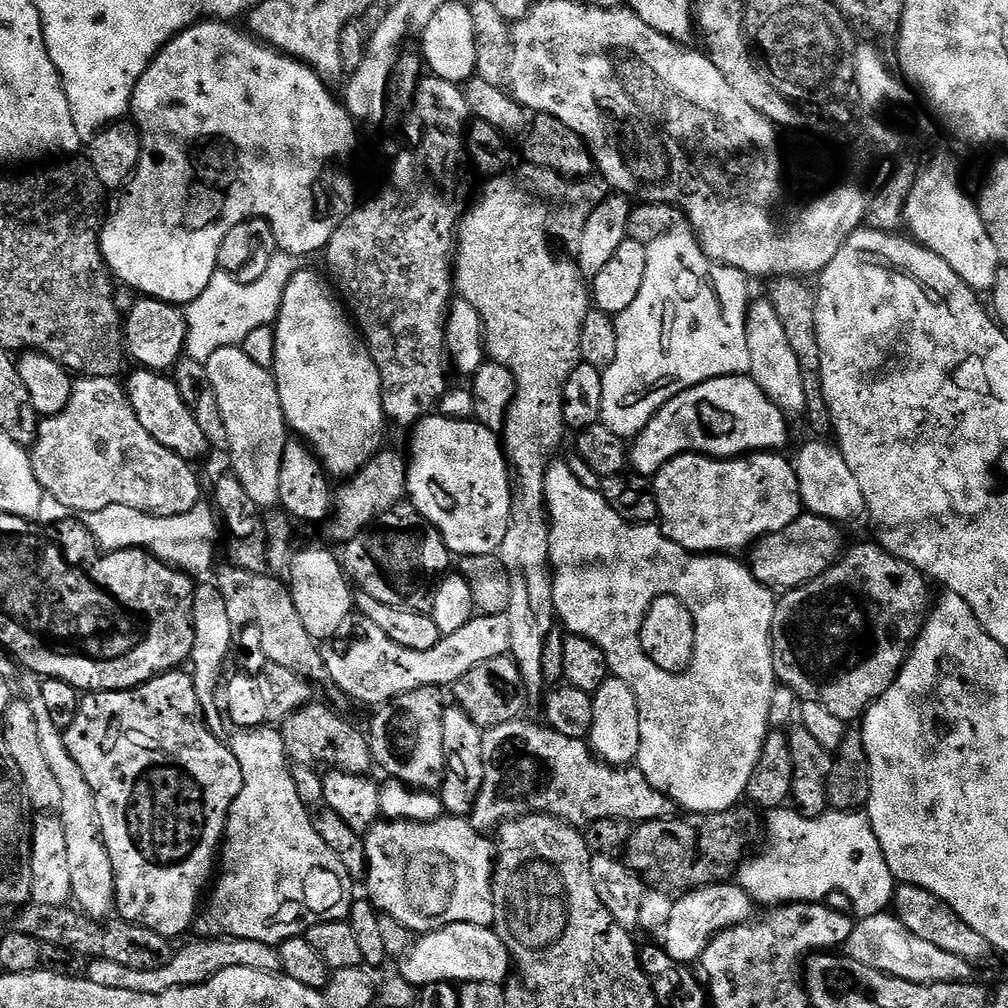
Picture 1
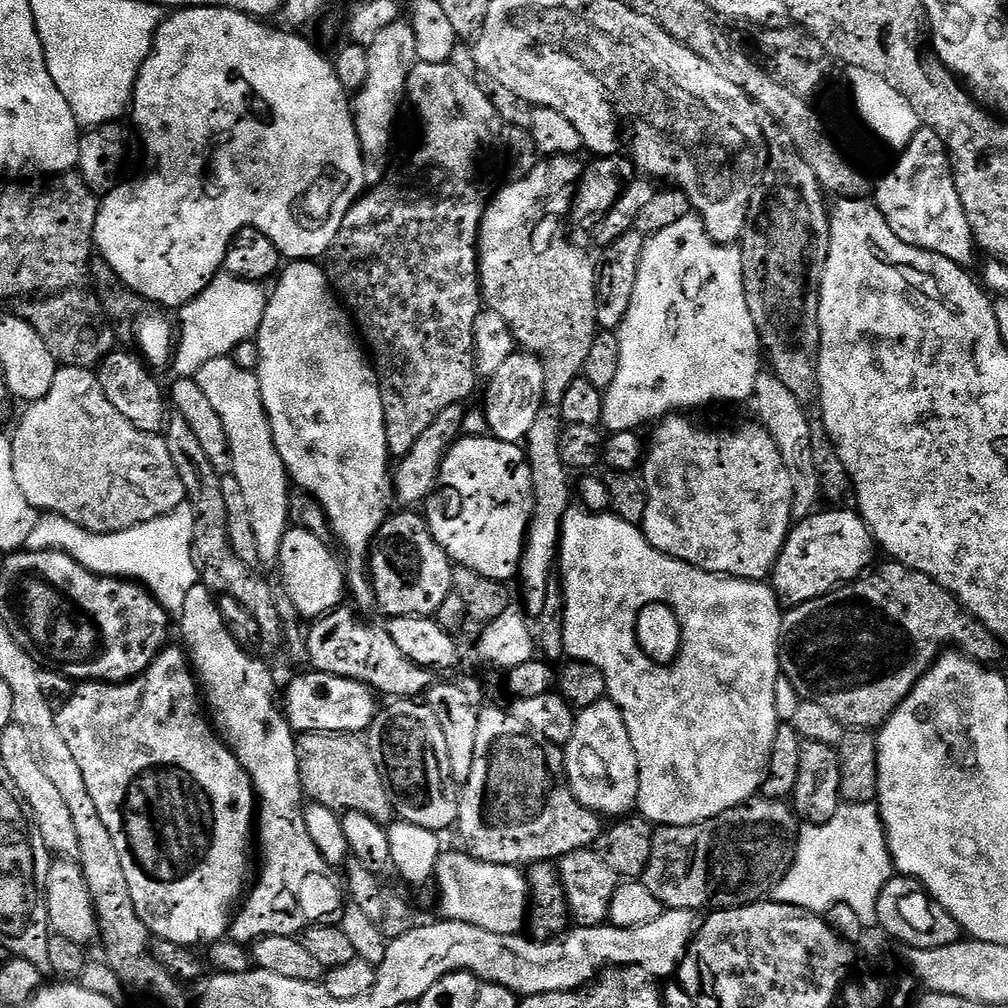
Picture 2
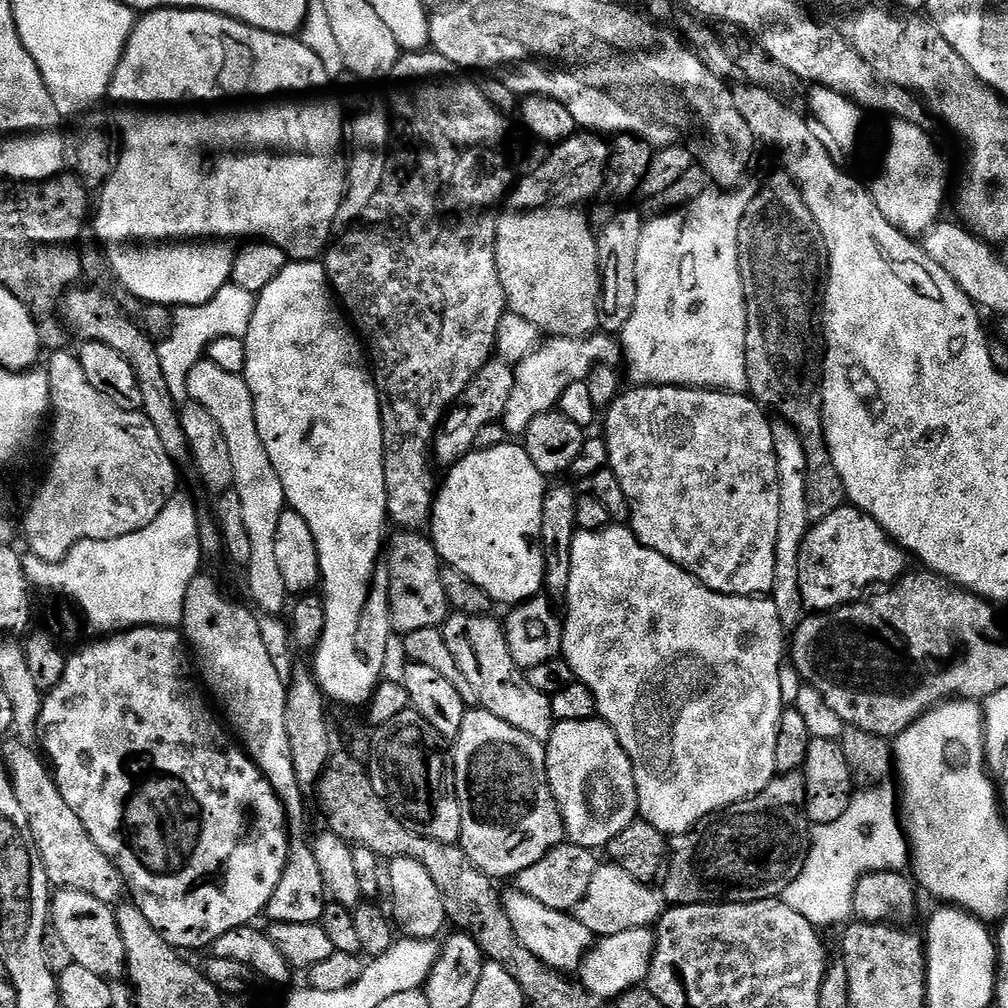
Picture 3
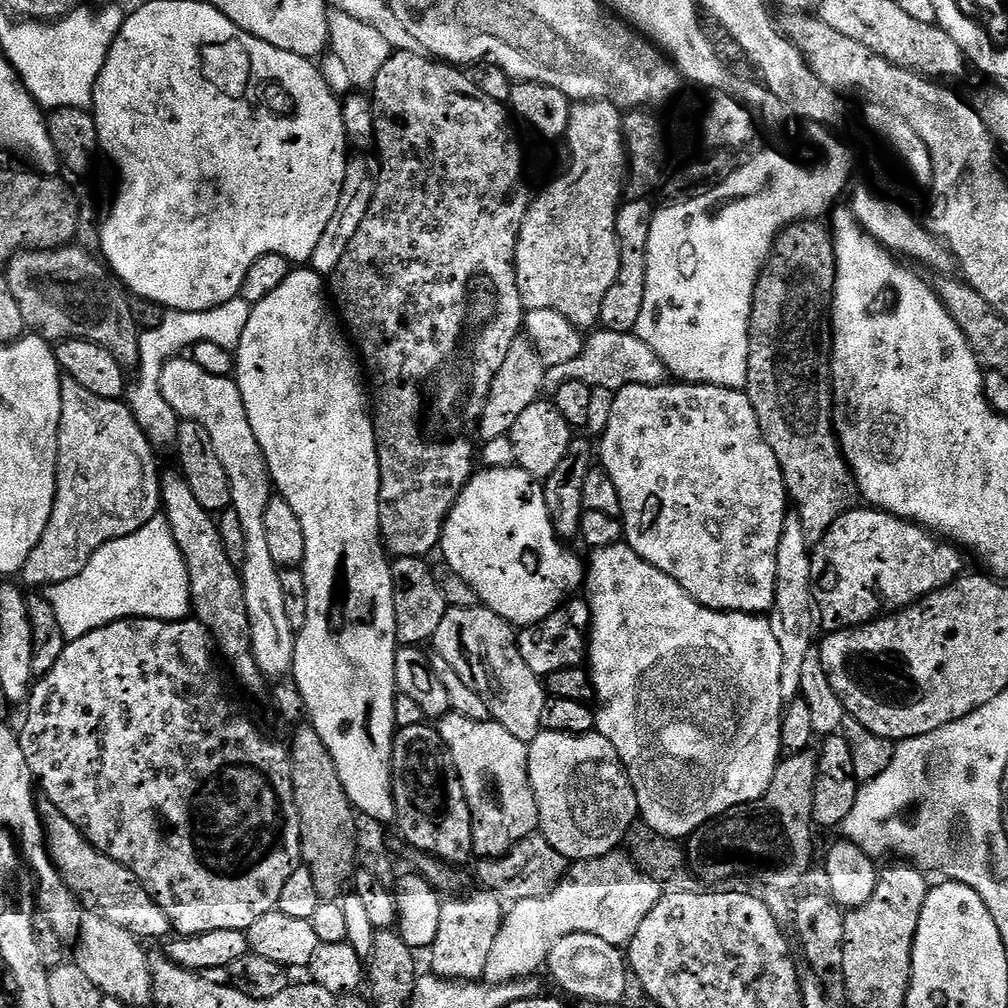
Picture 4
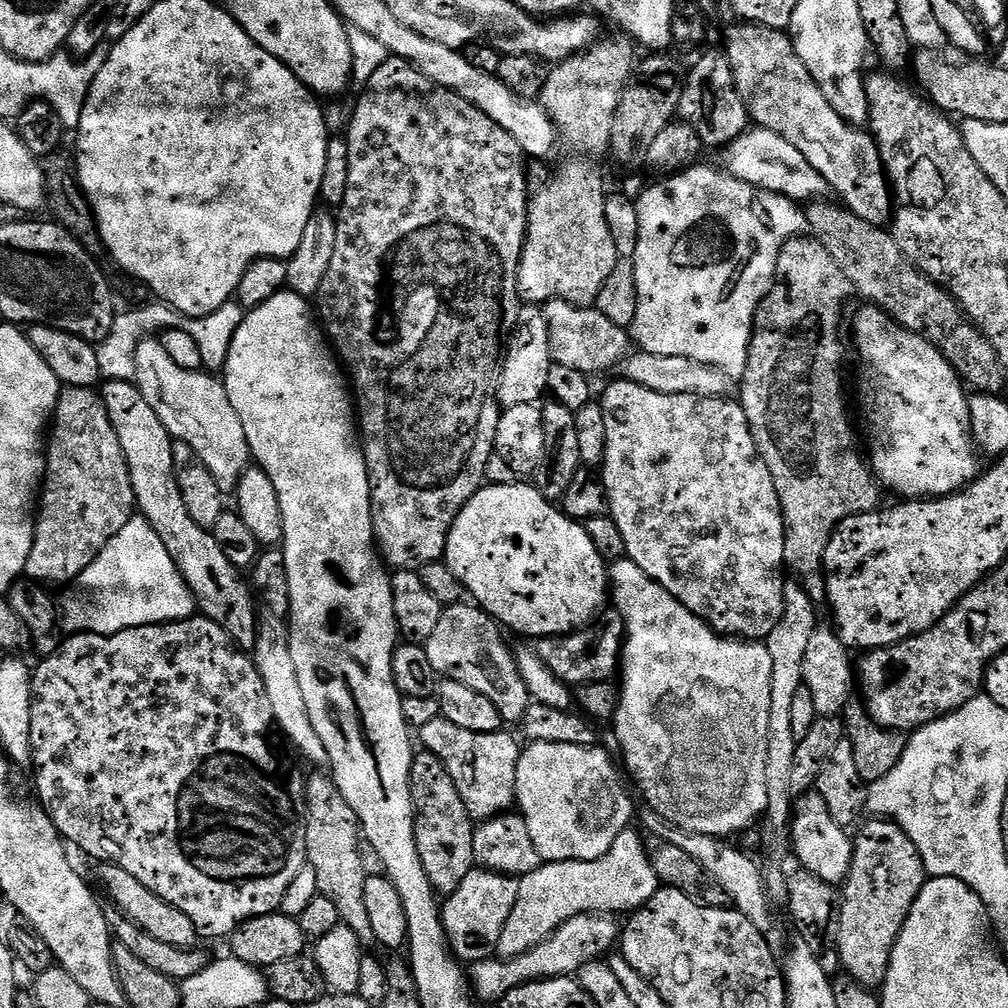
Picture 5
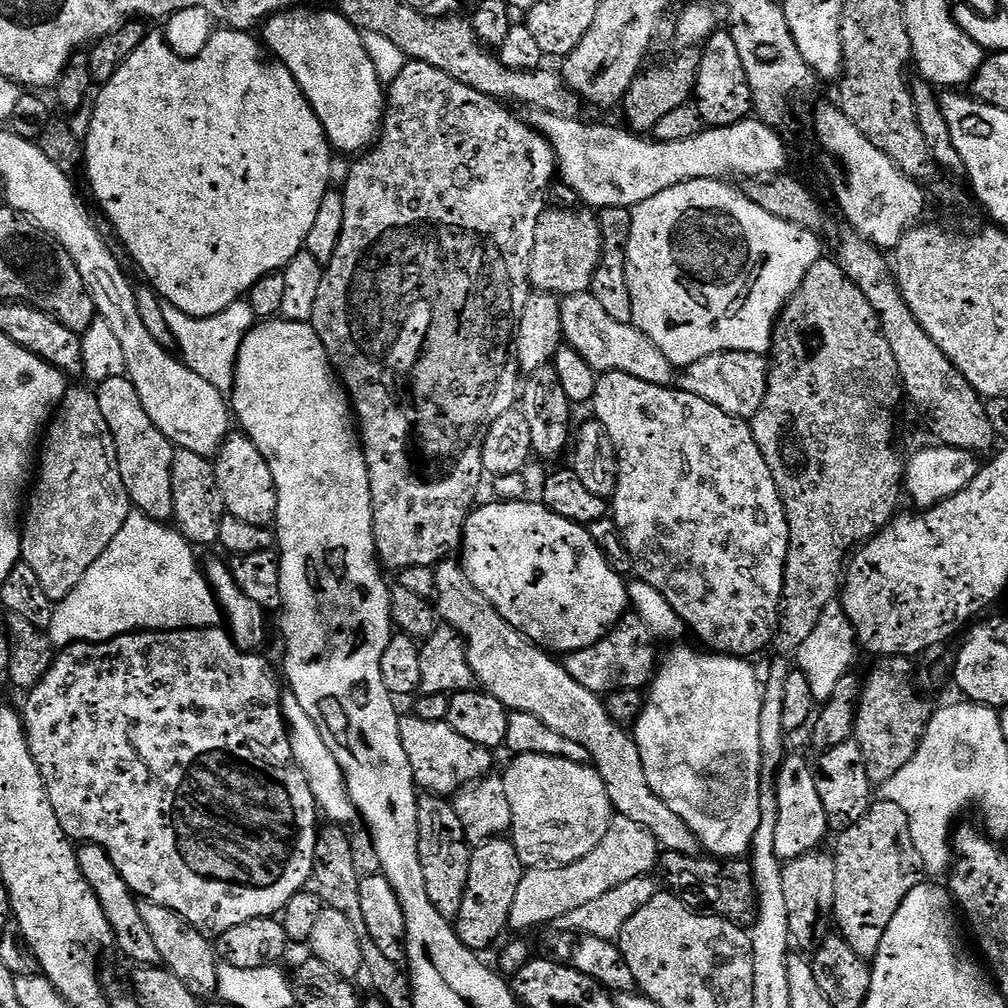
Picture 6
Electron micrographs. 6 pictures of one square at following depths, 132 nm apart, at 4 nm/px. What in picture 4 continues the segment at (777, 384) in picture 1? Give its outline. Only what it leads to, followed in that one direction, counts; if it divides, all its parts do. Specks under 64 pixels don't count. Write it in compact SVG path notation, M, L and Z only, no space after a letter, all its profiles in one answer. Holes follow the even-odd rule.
M788 518L784 521L784 533L778 542L778 574L776 575L776 607L770 613L774 638L778 638L778 647L782 650L782 698L787 702L800 696L802 682L802 662L806 662L806 654L813 651L812 624L814 628L814 605L812 603L812 583L810 582L810 540L804 535L800 521Z

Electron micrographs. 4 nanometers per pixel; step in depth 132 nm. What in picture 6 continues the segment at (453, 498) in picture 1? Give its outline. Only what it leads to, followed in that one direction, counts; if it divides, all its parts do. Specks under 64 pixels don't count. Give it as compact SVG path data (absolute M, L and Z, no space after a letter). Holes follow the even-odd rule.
M525 498L481 503L471 512L462 533L464 572L511 628L518 629L532 643L539 644L549 653L567 654L594 646L594 642L619 624L620 617L629 607L625 577L608 565L585 525L554 514L543 502L531 504L530 501Z

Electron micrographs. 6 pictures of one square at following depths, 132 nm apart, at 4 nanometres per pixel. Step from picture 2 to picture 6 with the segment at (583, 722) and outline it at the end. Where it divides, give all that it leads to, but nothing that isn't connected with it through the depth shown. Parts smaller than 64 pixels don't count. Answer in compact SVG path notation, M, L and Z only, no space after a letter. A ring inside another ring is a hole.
M522 754L513 761L502 772L502 779L506 786L506 798L510 798L510 839L518 850L518 858L524 863L525 869L573 864L586 858L586 854L590 854L590 850L594 850L594 846L598 846L598 842L606 838L614 815L606 782L599 772L591 763L579 764L566 758L542 754Z

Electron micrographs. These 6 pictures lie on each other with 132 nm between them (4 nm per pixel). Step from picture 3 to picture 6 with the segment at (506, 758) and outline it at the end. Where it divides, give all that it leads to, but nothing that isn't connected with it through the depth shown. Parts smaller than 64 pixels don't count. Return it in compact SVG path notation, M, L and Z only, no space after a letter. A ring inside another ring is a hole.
M414 714L405 715L400 721L400 737L402 750L406 750L406 758L410 758L414 770L417 789L425 793L448 798L461 786L473 784L493 771L493 753L478 746L478 742L462 738L462 734L451 728L447 720L426 722Z

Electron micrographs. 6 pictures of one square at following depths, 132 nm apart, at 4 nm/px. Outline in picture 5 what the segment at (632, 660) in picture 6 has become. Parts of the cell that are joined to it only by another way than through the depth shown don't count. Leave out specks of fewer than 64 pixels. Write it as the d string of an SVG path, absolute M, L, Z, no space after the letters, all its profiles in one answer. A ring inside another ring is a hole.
M608 611L603 613L602 618L593 619L577 632L567 632L564 636L545 636L535 641L534 650L538 658L542 658L544 665L563 684L579 686L602 682L612 680L619 673L624 655L624 619L619 612Z

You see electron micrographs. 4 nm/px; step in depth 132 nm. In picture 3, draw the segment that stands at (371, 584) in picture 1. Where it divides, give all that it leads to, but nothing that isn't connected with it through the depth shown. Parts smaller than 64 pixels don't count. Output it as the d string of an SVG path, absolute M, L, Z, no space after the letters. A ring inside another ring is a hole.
M400 530L397 536L387 541L386 559L388 562L388 609L392 615L392 631L396 634L407 634L414 630L440 628L450 615L446 590L442 590L442 561L436 553L431 539L416 530Z

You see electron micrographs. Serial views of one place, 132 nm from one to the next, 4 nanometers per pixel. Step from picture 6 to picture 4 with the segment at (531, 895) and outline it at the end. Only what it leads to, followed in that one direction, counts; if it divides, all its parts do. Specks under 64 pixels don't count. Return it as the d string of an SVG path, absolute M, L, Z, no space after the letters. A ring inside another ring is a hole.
M617 850L593 860L575 861L569 867L568 873L561 878L560 885L550 890L550 894L517 900L505 911L504 925L498 930L498 938L494 938L494 947L490 949L486 962L483 983L505 984L511 980L524 980L527 976L537 975L547 965L550 950L554 950L556 943L566 938L566 934L598 934L598 938L606 938L606 942L627 946L634 934L638 934L638 926L642 926L646 914L654 910L661 895L660 884L642 872L632 861L632 857L623 851Z

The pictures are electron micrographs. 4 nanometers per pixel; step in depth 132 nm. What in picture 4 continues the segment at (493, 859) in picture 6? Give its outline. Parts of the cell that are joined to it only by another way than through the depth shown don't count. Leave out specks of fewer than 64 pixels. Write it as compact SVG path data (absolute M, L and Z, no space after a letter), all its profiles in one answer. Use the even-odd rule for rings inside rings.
M469 891L443 901L438 934L430 947L431 975L441 976L444 980L480 980L483 977L494 938L498 938L498 930L504 925L506 908L496 893L479 891Z

